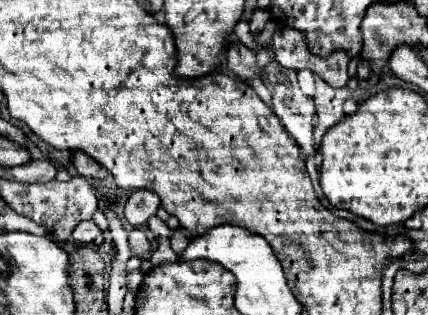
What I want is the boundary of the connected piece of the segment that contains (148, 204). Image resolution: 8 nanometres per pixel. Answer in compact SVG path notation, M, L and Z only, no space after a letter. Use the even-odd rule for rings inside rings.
M136 190L126 200L124 216L134 228L140 228L148 222L148 218L156 216L158 208L160 208L160 198L156 198L156 194L152 194L150 190Z

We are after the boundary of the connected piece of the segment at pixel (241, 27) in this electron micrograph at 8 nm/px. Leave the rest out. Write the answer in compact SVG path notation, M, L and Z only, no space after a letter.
M238 22L236 24L236 38L246 46L246 48L250 48L250 50L254 50L254 52L258 52L262 46L252 38L252 34L250 34L250 30L248 30L248 22Z

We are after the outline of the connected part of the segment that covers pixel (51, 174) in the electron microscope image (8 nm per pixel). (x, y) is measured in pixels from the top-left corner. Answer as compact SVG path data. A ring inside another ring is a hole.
M34 160L10 170L10 178L18 182L50 182L56 178L56 164L50 160Z

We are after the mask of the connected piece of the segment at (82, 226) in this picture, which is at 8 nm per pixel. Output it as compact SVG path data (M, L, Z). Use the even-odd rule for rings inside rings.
M86 220L86 222L80 222L80 224L74 228L72 238L74 238L74 242L78 242L78 244L92 244L92 242L98 238L100 232L102 232L102 230L94 224L94 220Z

